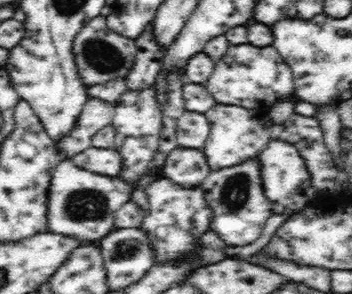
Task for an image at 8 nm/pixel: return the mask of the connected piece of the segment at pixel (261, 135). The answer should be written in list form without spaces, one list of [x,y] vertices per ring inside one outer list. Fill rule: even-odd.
[[[217,103],[204,115],[209,121],[211,130],[207,142],[205,142],[205,148],[201,150],[206,156],[211,171],[243,164],[247,160],[258,159],[272,138],[270,123],[263,111],[249,110],[233,104]]]

